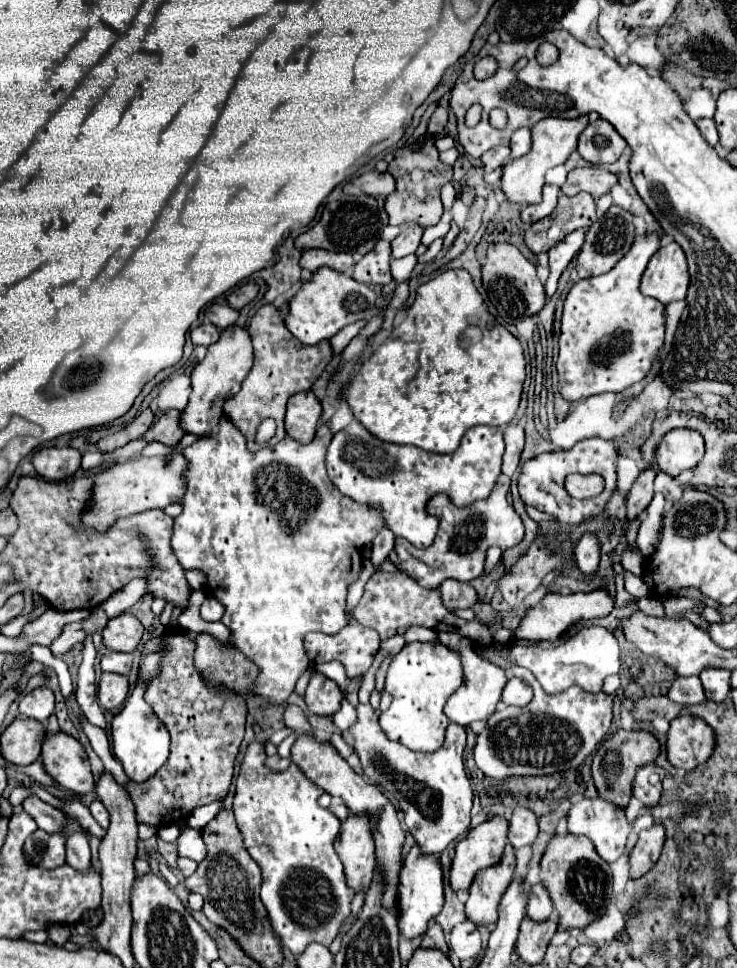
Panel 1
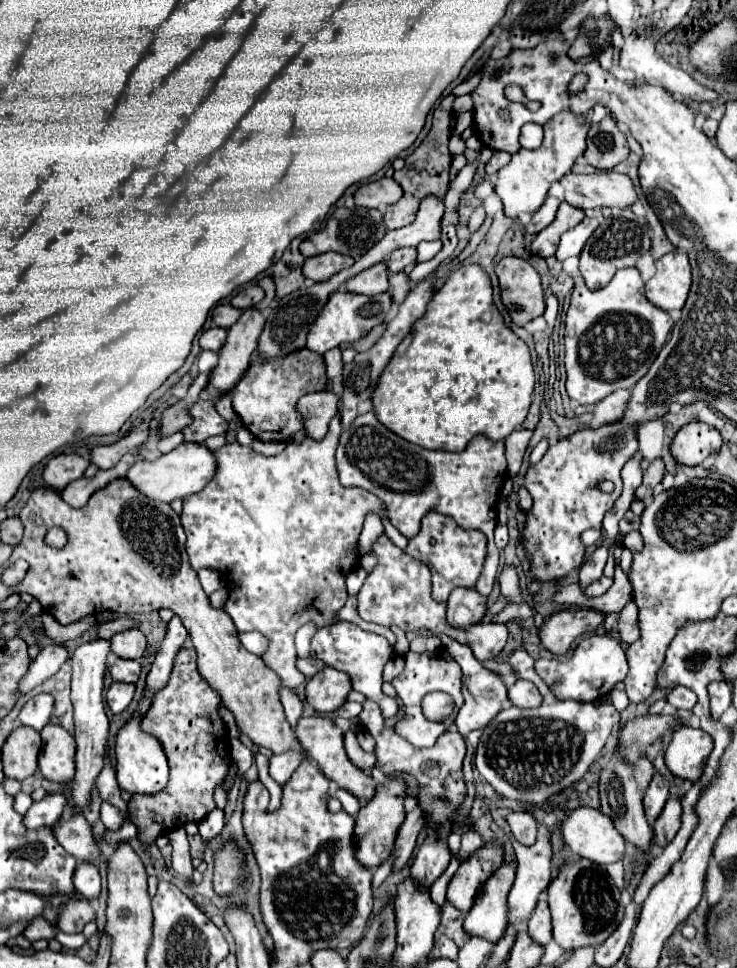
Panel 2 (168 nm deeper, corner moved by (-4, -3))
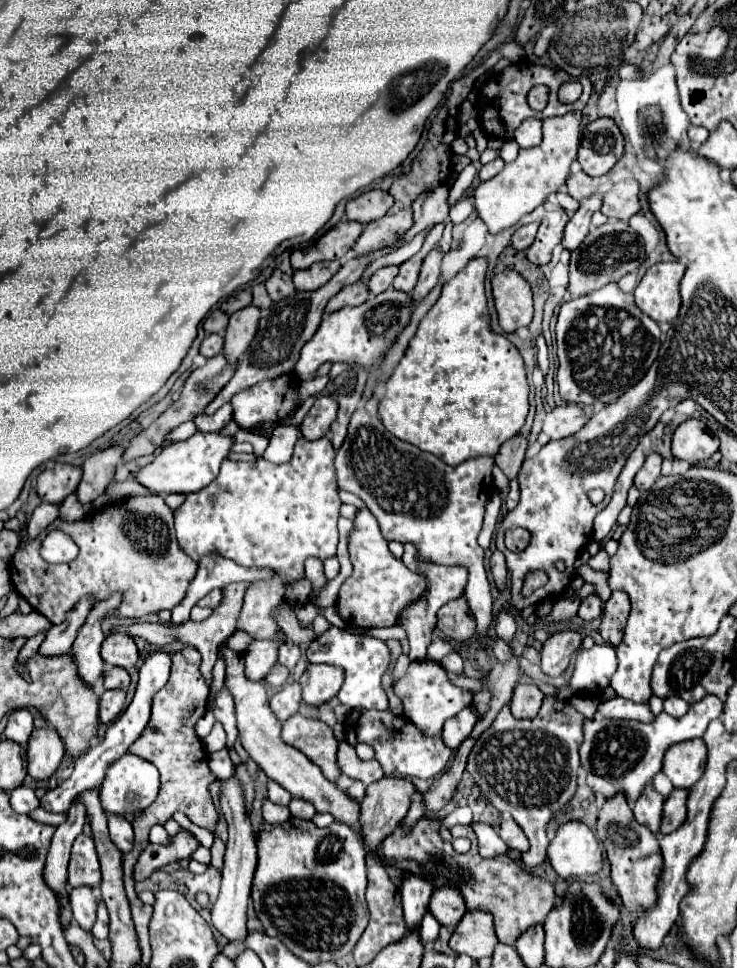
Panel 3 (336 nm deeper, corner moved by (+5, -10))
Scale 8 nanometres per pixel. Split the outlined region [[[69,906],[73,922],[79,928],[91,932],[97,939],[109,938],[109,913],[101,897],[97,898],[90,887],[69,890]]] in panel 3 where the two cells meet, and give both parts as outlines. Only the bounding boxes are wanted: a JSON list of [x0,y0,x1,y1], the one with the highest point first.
[[69,887,97,932],[91,897,109,940]]

